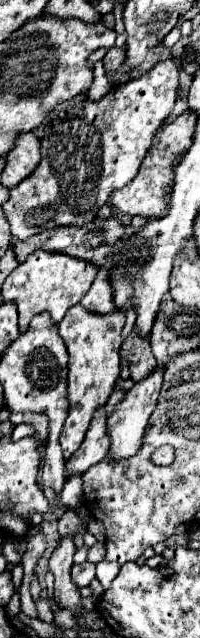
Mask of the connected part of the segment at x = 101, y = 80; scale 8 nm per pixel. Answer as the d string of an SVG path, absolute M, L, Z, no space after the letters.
M96 62L94 66L93 83L90 89L85 92L87 98L90 98L92 101L100 100L112 89L112 87L112 83L104 70L103 62Z

